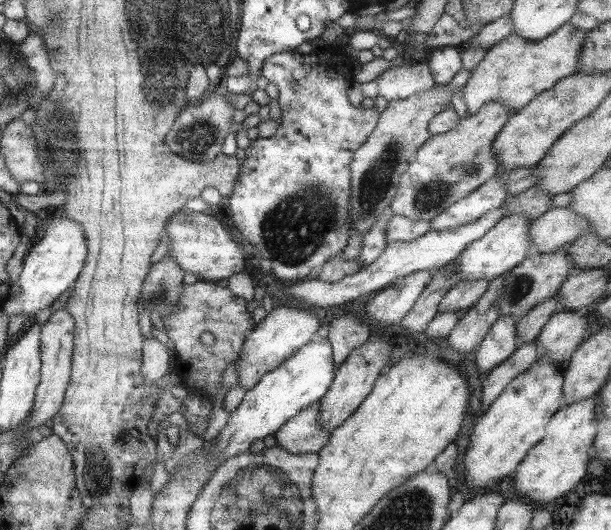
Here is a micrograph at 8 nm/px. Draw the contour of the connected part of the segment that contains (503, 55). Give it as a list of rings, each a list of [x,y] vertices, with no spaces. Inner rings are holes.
[[[570,23],[561,26],[543,41],[526,42],[519,34],[507,36],[485,54],[463,87],[461,95],[467,106],[467,116],[478,114],[481,106],[493,100],[505,104],[511,113],[525,108],[539,93],[551,90],[563,78],[577,73],[587,36],[585,30]]]

